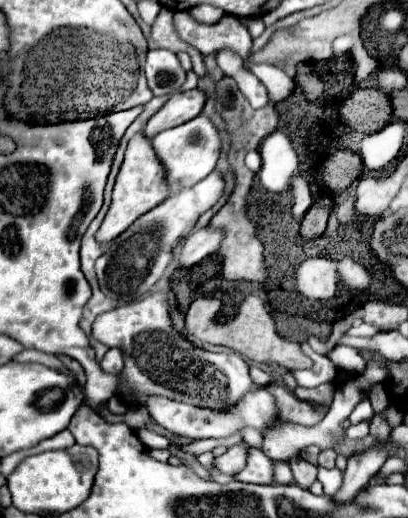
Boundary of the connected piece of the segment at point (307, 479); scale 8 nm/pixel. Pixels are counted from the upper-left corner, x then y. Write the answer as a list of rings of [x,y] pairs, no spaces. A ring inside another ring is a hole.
[[[296,456],[296,458],[290,460],[290,468],[294,472],[296,484],[300,484],[302,488],[308,488],[316,480],[316,466],[310,464],[310,462],[306,462],[300,456]]]

